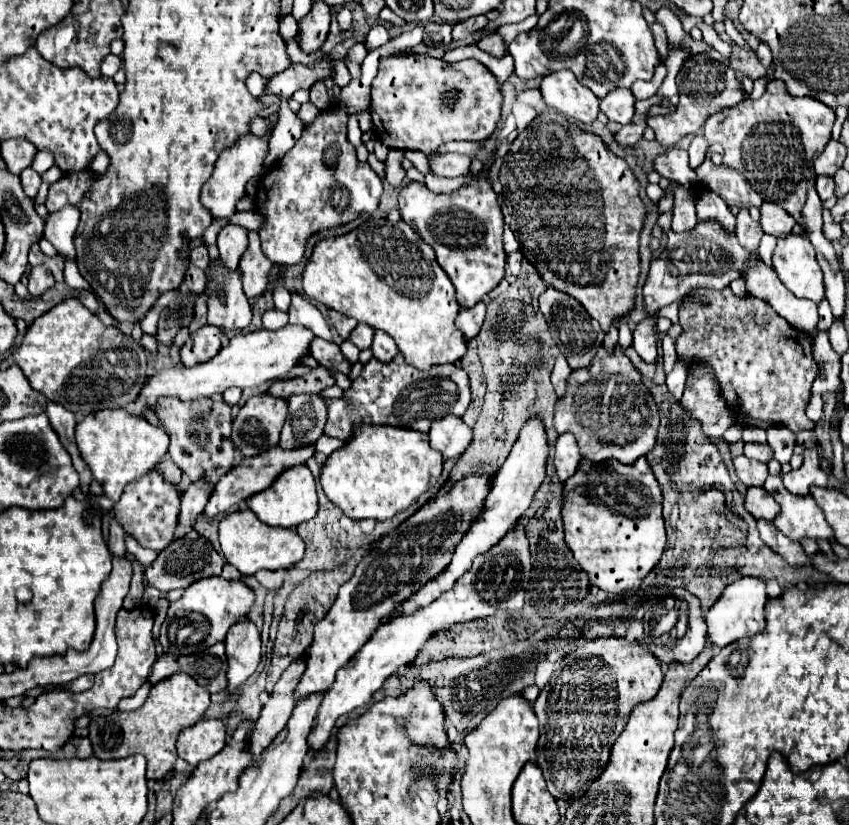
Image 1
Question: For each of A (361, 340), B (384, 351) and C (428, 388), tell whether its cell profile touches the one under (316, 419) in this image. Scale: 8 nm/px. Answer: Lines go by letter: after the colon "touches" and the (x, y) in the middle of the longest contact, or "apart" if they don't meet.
A: apart
B: apart
C: touches (327, 416)

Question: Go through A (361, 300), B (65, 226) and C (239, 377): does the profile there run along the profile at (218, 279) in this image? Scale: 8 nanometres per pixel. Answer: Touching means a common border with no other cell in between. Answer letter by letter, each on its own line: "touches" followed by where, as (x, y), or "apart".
A: apart
B: apart
C: touches (234, 333)

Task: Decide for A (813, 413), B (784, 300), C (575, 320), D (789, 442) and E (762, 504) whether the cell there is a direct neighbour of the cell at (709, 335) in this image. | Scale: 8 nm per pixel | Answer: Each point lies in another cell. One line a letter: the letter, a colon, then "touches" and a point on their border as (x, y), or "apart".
A: touches (806, 413)
B: touches (776, 312)
C: apart
D: touches (787, 427)
E: apart

